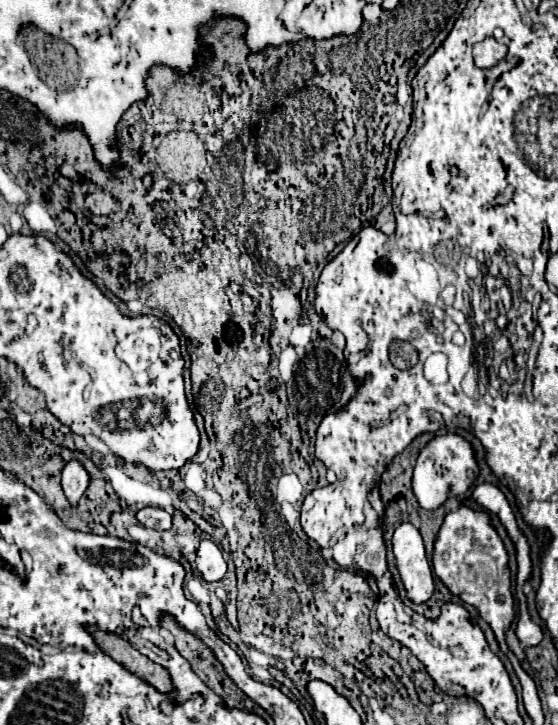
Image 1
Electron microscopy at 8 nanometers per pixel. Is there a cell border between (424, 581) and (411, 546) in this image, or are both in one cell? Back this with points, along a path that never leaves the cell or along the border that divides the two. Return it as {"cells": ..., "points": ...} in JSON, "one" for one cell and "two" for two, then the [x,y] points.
{"cells":"one","points":[[418,564]]}

